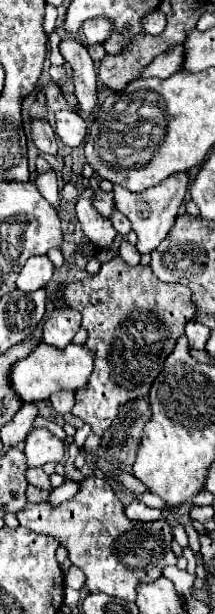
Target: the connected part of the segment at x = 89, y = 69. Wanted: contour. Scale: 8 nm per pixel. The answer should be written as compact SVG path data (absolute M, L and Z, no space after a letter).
M70 38L60 42L59 50L72 68L78 109L86 115L92 115L94 109L98 107L98 93L96 93L96 69L94 61L88 55L87 47Z

